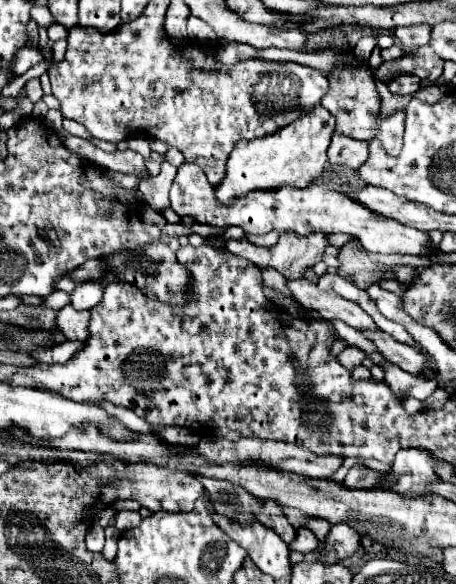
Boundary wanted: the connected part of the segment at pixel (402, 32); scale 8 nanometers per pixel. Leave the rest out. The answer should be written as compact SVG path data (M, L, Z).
M418 24L418 26L398 26L394 30L396 38L404 44L404 46L426 46L430 42L430 32L432 26L428 24Z

